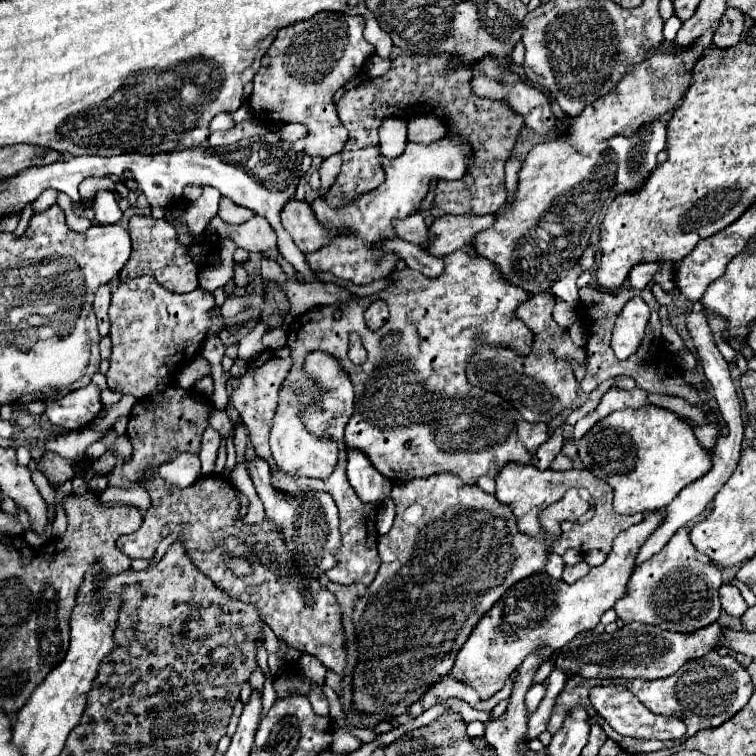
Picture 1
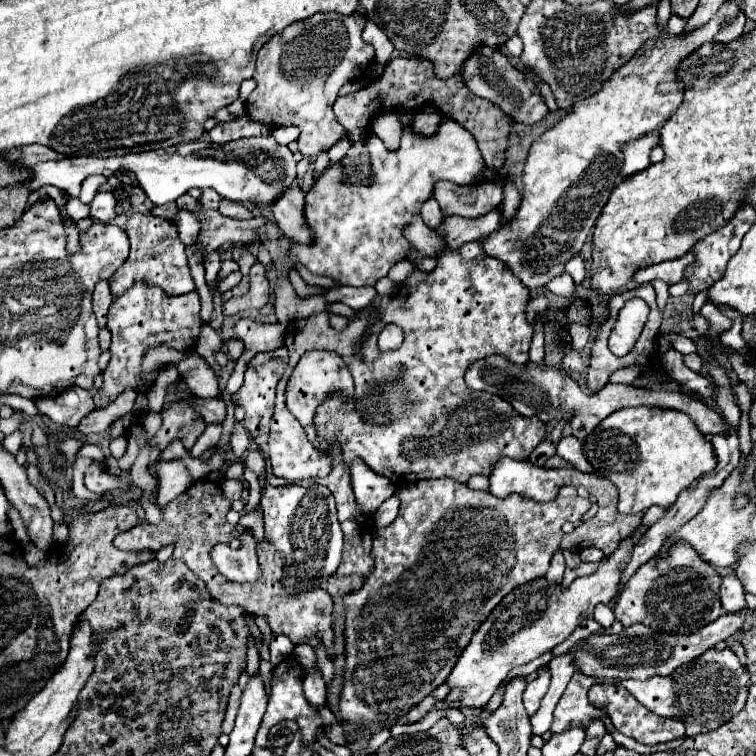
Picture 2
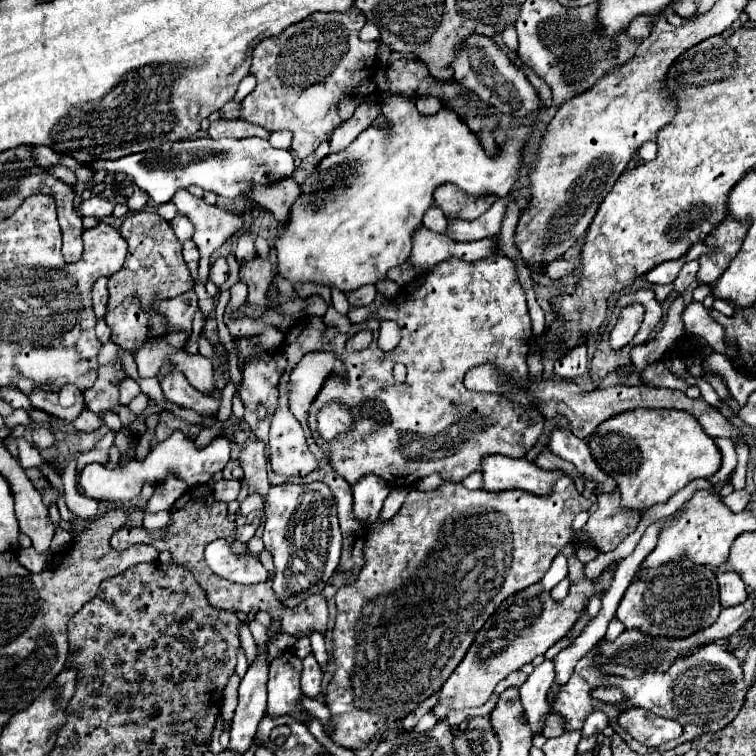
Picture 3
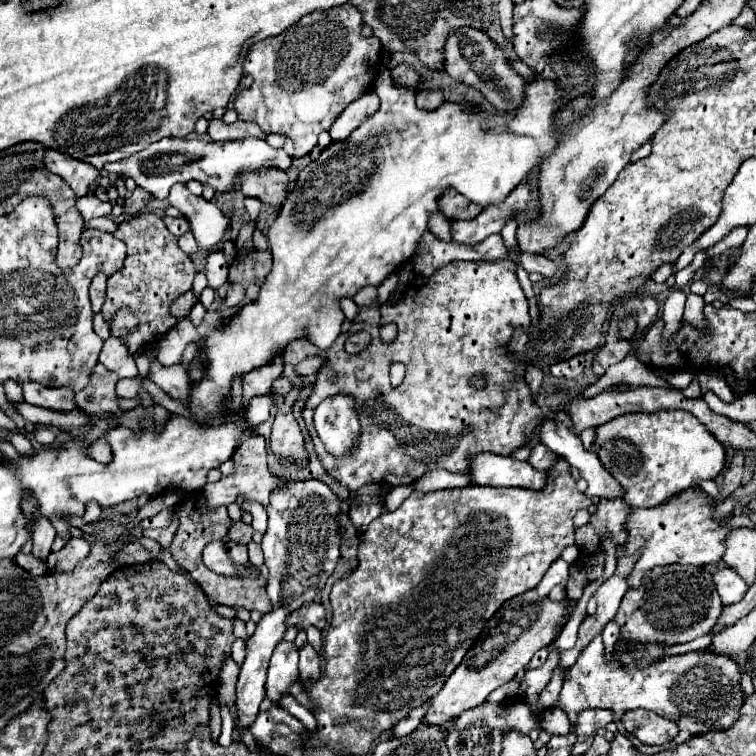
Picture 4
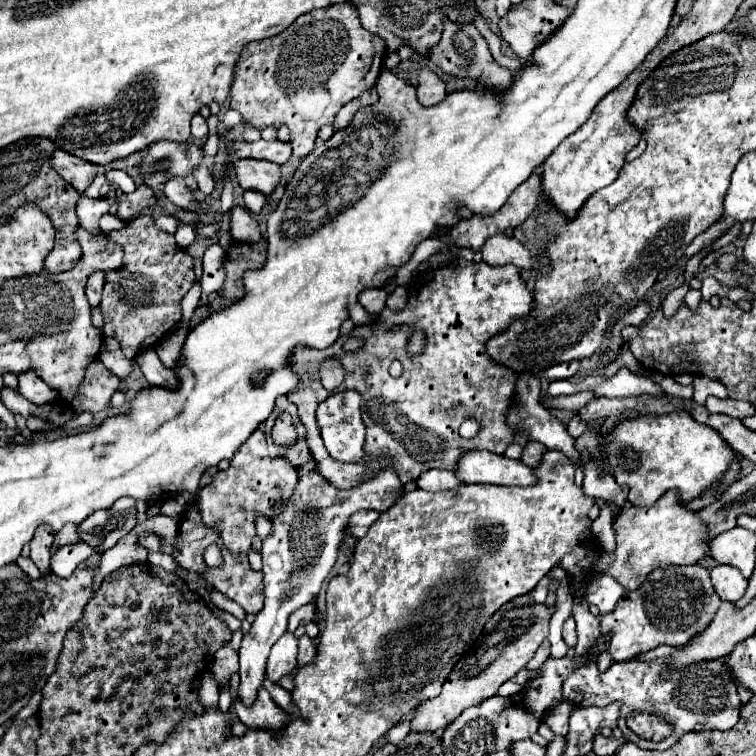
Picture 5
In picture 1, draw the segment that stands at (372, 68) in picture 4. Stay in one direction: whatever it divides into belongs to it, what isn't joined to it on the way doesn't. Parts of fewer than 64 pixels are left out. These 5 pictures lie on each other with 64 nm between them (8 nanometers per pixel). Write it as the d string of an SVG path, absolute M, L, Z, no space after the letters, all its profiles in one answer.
M320 12L312 16L310 20L296 22L276 34L276 40L268 48L268 52L262 58L262 66L258 74L254 76L254 92L248 98L252 114L266 122L266 124L290 124L300 122L308 128L308 134L304 138L306 154L308 156L322 156L328 158L336 152L342 152L348 130L340 124L334 108L334 94L354 76L358 76L364 70L364 64L370 56L374 56L374 46L368 44L362 38L364 30L364 18L362 16L348 16L340 12Z

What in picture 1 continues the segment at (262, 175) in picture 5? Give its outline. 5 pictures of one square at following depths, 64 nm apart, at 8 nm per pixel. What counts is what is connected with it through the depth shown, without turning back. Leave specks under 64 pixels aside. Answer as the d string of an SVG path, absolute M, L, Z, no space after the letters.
M290 198L280 210L280 222L302 252L322 248L324 244L328 244L332 236L332 232L322 228L318 220L312 216L312 210L306 200Z

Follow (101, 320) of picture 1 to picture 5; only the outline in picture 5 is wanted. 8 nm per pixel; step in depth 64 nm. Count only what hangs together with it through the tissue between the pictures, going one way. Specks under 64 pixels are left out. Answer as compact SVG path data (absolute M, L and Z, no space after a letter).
M94 272L88 276L86 282L86 298L90 302L90 306L98 306L100 304L100 292L104 286L104 272Z

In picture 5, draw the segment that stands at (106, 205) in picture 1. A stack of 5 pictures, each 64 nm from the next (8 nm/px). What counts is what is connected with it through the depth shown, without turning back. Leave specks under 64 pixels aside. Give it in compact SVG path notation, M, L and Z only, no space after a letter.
M82 196L78 200L78 206L76 206L76 214L78 214L78 224L88 230L90 234L100 234L100 226L98 226L98 220L110 210L108 202L102 200L102 198L86 198Z

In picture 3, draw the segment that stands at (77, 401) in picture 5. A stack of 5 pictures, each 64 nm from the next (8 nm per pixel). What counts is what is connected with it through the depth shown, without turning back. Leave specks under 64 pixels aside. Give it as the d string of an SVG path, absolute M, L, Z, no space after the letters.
M114 364L114 370L112 366L104 366L104 368L98 368L98 378L96 378L96 384L88 390L84 390L84 404L88 410L92 412L104 412L104 410L110 410L110 412L116 412L122 420L122 426L128 428L128 424L136 418L130 410L126 408L120 408L120 402L118 402L118 384L120 380L124 378L126 374L122 372L120 364Z

